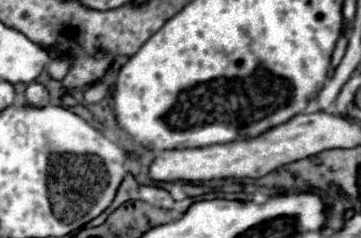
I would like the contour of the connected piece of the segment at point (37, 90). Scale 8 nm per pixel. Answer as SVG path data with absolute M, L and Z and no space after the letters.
M30 83L24 93L24 103L30 107L44 107L48 105L48 91L40 83Z

